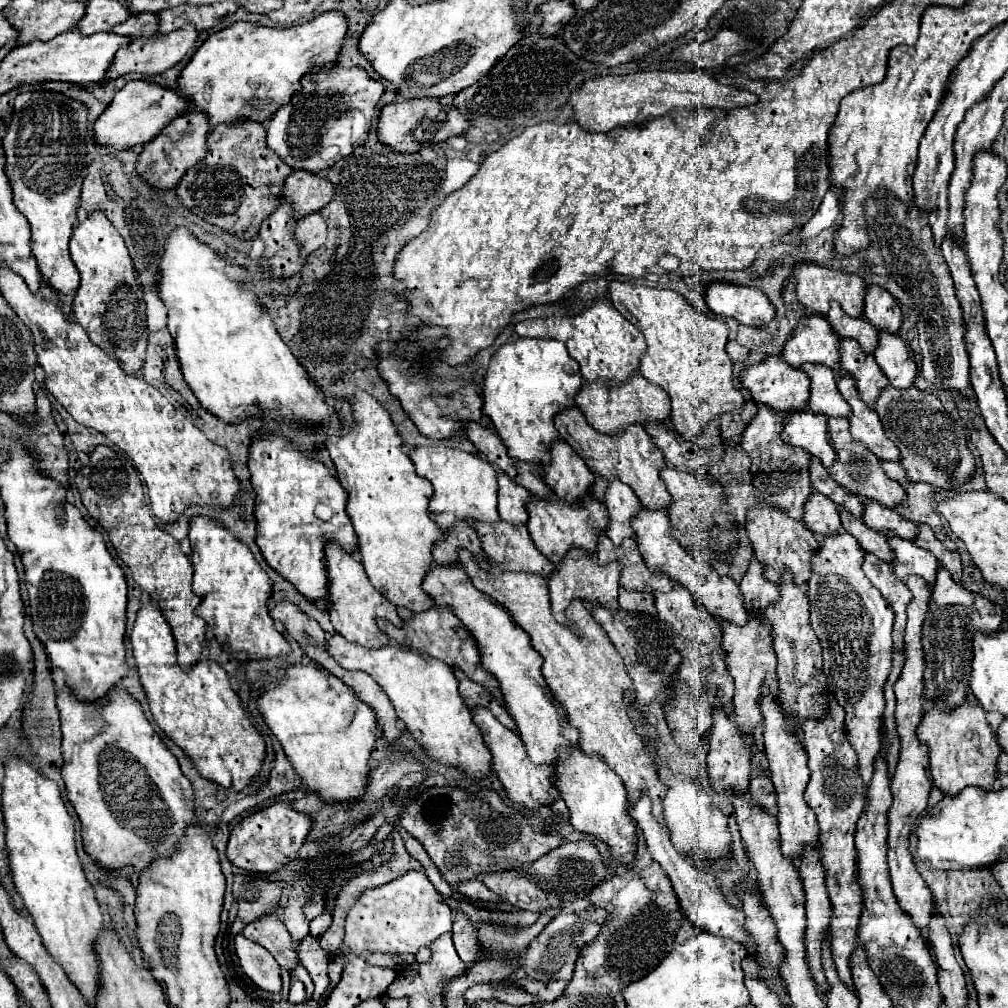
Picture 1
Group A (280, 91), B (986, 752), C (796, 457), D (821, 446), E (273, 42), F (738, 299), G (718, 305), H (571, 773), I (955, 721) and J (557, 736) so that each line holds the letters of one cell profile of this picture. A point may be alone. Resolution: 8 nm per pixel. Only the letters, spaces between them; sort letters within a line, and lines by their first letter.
A E
B I
C
D
F G
H
J

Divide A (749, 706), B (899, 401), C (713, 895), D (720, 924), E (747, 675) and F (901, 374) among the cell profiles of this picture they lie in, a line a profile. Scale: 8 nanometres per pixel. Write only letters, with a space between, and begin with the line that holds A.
A E
B
C D
F

